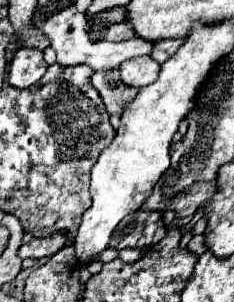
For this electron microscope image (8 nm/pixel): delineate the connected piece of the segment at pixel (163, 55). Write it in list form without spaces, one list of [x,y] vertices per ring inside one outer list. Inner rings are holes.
[[[158,40],[158,42],[154,44],[154,54],[152,54],[152,58],[154,58],[158,64],[164,64],[180,46],[182,46],[182,40]]]

